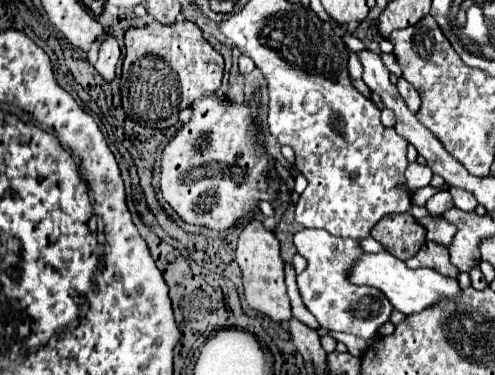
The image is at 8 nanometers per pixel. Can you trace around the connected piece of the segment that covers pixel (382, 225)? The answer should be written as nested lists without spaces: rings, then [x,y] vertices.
[[[401,213],[381,219],[371,229],[371,237],[377,239],[385,251],[405,261],[417,253],[417,247],[421,247],[421,243],[425,243],[425,229],[417,225],[411,213]]]

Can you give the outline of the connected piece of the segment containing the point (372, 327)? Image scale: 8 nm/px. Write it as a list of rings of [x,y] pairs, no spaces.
[[[303,229],[295,233],[295,247],[307,259],[307,269],[297,275],[297,287],[305,307],[315,315],[319,325],[327,331],[351,333],[373,343],[377,339],[377,329],[389,321],[393,307],[379,289],[359,287],[345,279],[345,269],[349,269],[353,257],[361,253],[359,241],[349,237],[337,239],[321,229]]]

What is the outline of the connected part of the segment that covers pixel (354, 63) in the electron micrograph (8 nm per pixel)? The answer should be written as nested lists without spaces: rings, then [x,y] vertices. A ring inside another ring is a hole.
[[[349,51],[349,73],[351,73],[351,79],[361,79],[363,75],[363,65],[353,51]]]

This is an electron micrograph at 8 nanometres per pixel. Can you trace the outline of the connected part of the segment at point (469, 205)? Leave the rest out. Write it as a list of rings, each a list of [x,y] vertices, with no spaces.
[[[449,187],[449,193],[451,193],[457,209],[461,209],[461,211],[473,211],[475,209],[477,199],[473,197],[473,193],[469,193],[465,189],[459,189],[459,187]]]

